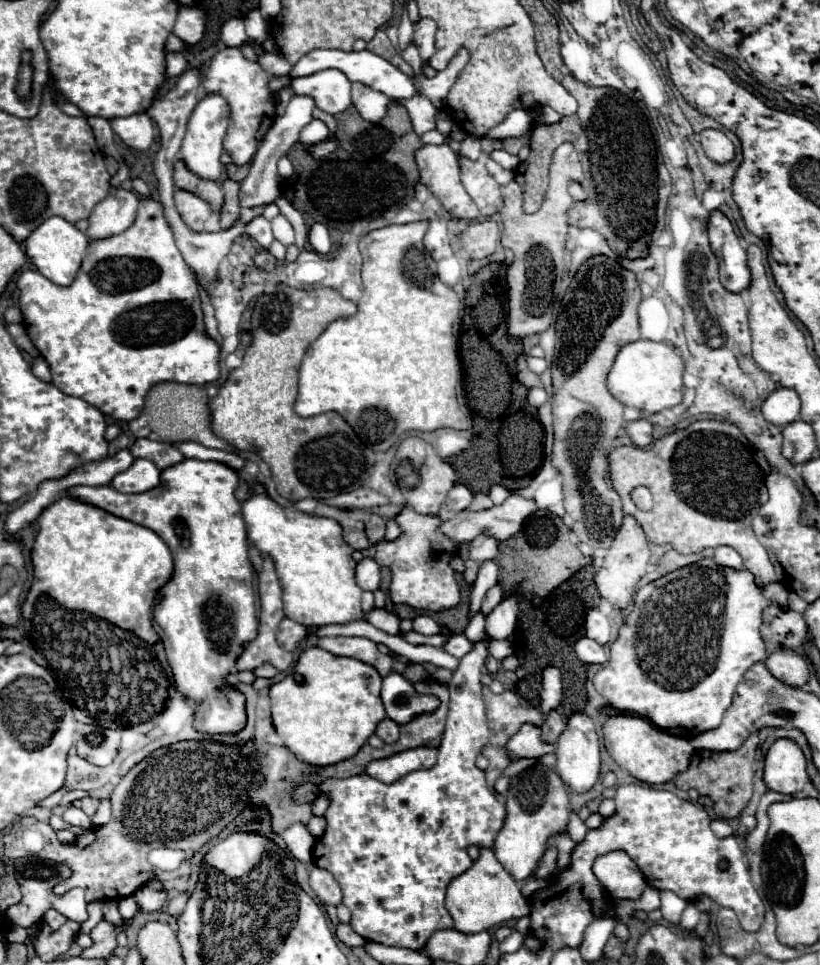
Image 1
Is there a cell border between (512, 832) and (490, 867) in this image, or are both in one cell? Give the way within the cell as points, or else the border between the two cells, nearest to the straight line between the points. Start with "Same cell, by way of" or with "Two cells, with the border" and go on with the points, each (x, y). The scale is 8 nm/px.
Two cells, with the border (493, 850), (495, 857), (501, 862), (505, 871), (515, 881), (521, 883)

